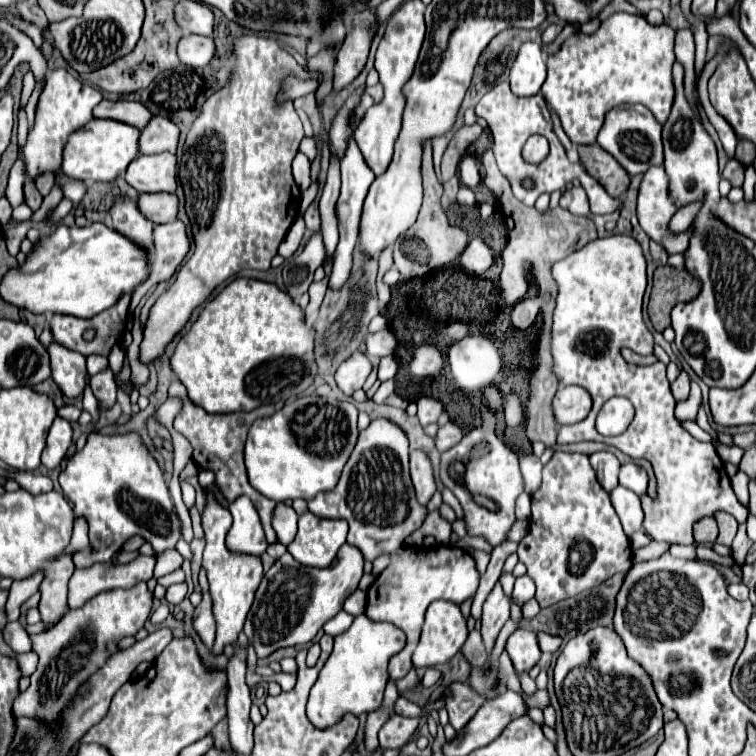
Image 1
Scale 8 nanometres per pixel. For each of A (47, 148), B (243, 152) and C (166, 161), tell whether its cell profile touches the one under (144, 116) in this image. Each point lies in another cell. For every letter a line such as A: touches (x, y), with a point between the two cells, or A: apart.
A: touches (96, 106)
B: apart
C: apart

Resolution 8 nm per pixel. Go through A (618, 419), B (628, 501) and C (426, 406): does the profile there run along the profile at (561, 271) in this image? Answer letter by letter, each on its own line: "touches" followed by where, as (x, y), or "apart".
A: touches (609, 399)
B: touches (643, 513)
C: apart

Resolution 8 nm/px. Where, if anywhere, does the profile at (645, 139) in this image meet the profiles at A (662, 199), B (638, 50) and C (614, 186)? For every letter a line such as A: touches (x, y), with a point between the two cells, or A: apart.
A: touches (651, 167)
B: touches (624, 104)
C: touches (613, 157)

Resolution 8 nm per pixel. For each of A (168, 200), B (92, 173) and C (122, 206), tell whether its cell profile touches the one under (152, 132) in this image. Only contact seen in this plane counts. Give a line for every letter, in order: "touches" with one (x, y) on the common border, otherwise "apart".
A: apart
B: touches (139, 143)
C: apart

